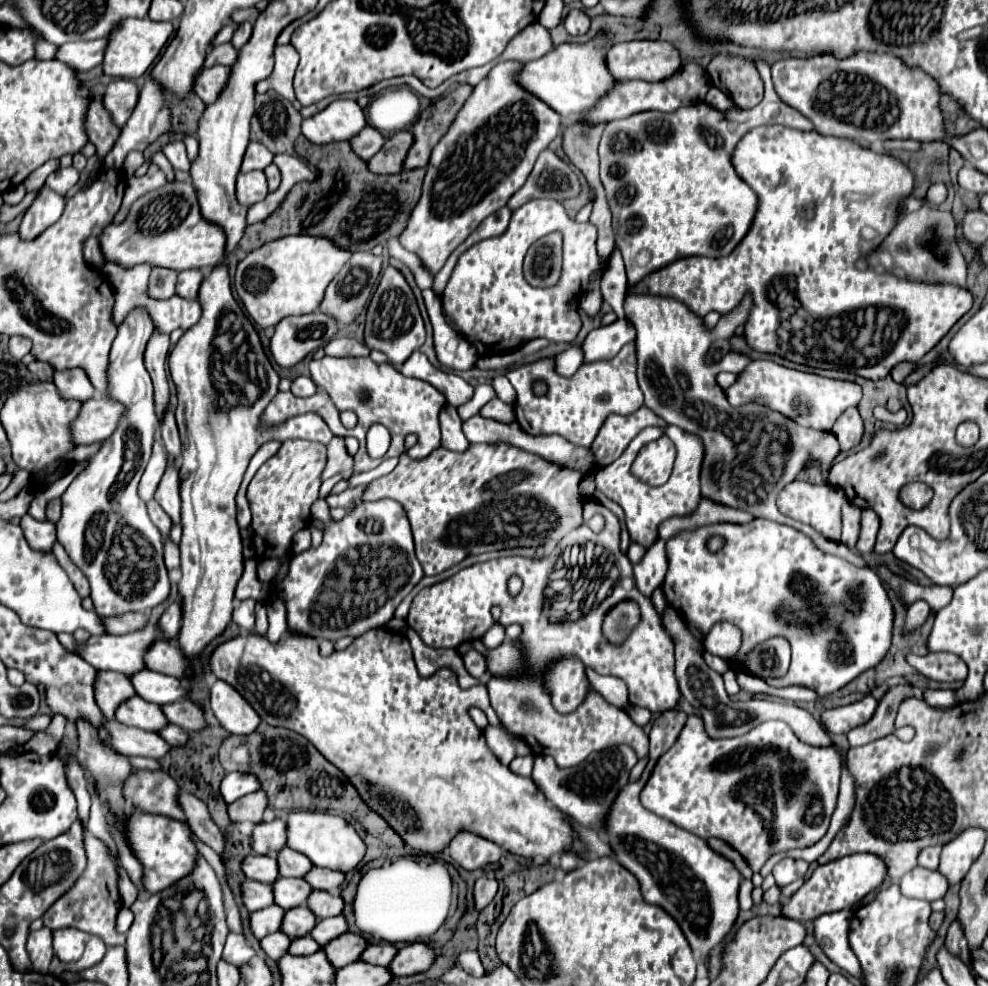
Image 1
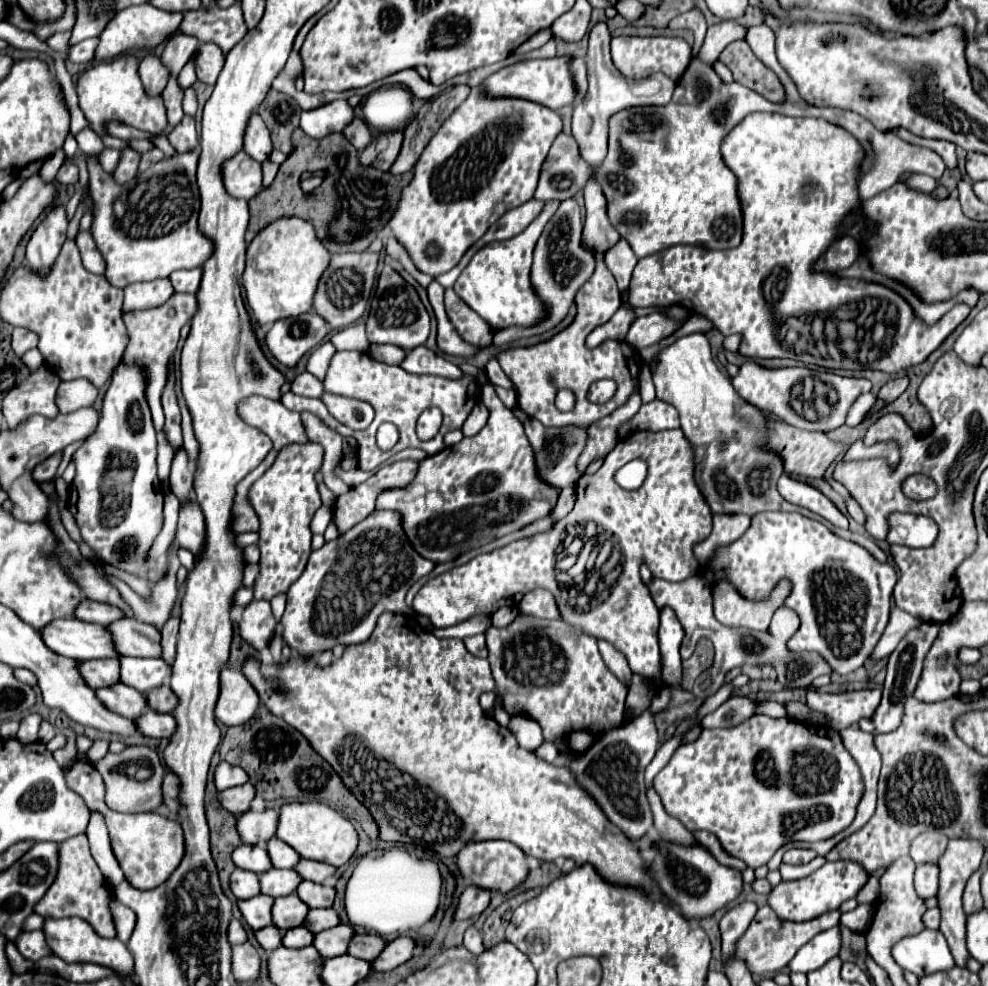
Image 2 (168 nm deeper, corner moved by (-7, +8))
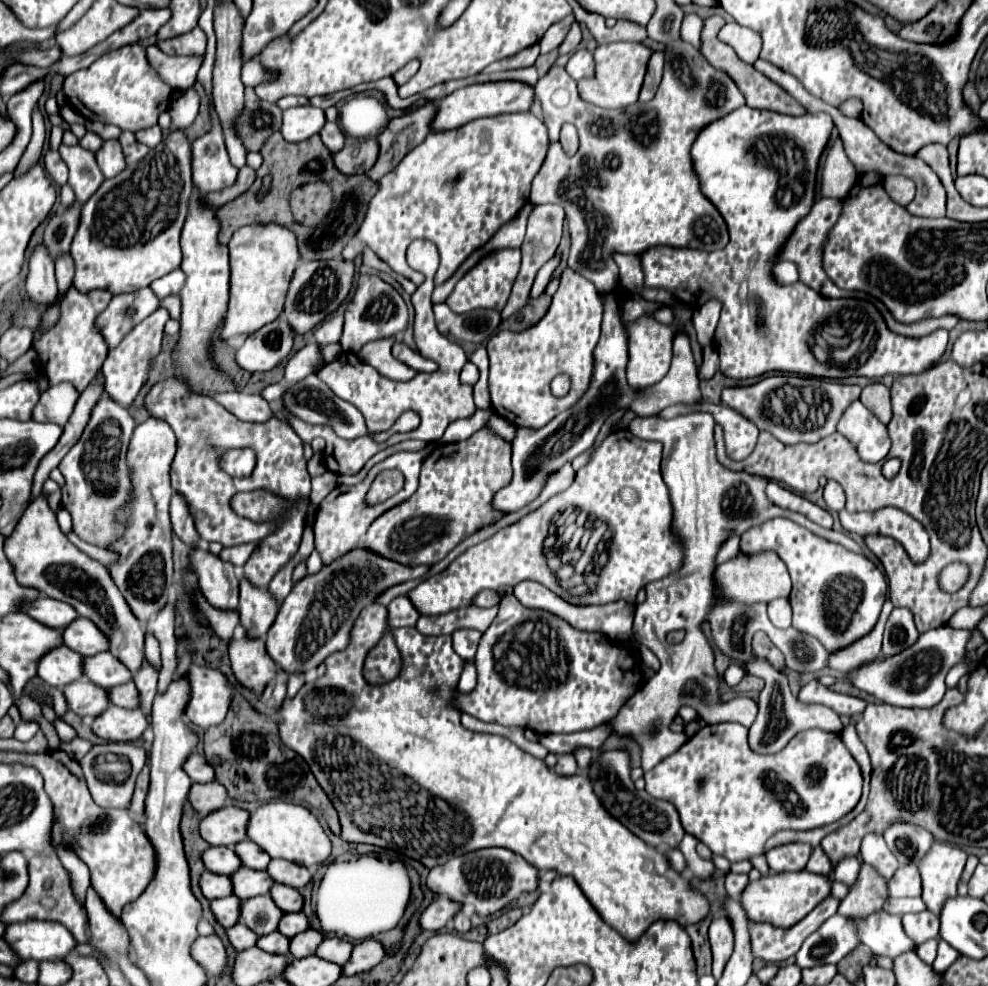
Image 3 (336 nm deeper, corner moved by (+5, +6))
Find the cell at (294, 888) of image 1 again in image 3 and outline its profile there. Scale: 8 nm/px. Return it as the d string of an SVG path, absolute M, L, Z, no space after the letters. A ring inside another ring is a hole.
M241 867L237 873L231 875L233 879L233 893L245 901L257 895L269 895L275 881L269 877L267 871L253 871L249 867Z

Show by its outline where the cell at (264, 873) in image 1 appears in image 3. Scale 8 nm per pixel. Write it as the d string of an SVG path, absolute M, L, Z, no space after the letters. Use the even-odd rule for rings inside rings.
M209 847L203 853L203 861L209 871L223 875L231 875L243 867L239 855L231 847Z

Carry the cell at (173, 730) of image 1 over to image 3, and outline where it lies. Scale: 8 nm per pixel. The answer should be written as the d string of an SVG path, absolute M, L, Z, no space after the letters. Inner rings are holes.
M115 705L103 711L93 723L93 731L107 741L135 741L147 727L147 715L141 709L123 709Z

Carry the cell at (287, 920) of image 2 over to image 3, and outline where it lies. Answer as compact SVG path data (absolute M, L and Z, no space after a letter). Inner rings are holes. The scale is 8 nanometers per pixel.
M269 895L253 897L241 903L241 923L245 923L257 935L269 935L277 931L277 925L285 913L269 899Z

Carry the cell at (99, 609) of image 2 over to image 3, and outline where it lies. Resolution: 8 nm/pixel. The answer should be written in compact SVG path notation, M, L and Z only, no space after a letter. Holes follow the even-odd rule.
M41 595L41 601L33 601L33 605L25 609L25 613L41 621L43 625L49 625L55 629L65 629L65 625L71 625L79 617L77 611L69 603L43 597L43 595Z

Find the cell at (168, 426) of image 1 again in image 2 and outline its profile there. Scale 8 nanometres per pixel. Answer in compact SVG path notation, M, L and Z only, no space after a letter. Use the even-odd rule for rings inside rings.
M179 449L173 457L171 465L171 491L177 495L179 501L191 501L195 491L193 491L193 479L195 479L195 469L189 469L189 459L185 455L185 449Z

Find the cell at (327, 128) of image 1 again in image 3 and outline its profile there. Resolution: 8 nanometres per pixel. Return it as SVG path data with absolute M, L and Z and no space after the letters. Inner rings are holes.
M305 105L305 107L293 107L283 111L283 127L281 133L285 137L285 141L291 143L299 143L309 139L311 135L319 133L323 129L323 125L327 123L323 109Z

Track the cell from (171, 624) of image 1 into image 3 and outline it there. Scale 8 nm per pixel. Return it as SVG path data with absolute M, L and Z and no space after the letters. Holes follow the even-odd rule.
M147 659L143 661L141 669L133 675L133 681L141 693L141 709L149 715L151 713L151 703L153 703L153 697L157 693L157 677L159 677L159 671L155 671Z

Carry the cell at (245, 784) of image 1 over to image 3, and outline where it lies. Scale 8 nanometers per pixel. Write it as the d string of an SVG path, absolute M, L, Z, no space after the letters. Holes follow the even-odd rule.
M191 755L189 761L185 761L185 771L193 779L193 783L213 783L213 767L207 765L207 759L201 755Z

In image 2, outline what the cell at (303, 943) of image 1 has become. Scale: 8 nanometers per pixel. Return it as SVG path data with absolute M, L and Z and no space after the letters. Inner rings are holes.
M293 927L283 933L281 945L283 947L307 947L313 943L313 933L307 931L307 927Z

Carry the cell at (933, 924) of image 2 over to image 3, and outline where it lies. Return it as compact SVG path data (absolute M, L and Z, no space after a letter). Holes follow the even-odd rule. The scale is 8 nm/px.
M929 911L907 913L903 915L903 929L917 945L921 945L929 939L939 937L939 917Z

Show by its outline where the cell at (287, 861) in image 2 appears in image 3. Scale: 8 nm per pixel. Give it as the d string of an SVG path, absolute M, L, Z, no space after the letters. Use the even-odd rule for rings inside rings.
M249 839L241 841L241 843L235 847L235 853L241 857L241 863L243 863L245 867L257 869L257 871L265 871L267 865L269 865L269 861L271 861L271 857L269 857L261 847L257 847L257 843L253 843L253 841L249 841Z

